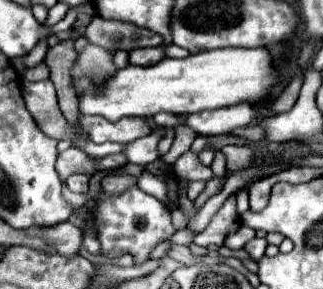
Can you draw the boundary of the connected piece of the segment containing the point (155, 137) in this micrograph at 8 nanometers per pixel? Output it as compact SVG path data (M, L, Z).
M157 128L148 136L126 144L123 154L128 162L146 167L159 159L157 145L164 133L164 128Z

